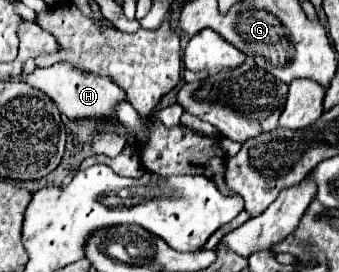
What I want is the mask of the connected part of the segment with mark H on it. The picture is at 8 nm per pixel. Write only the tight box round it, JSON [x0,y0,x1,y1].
[21,63,125,119]

